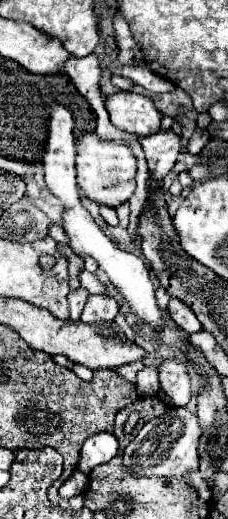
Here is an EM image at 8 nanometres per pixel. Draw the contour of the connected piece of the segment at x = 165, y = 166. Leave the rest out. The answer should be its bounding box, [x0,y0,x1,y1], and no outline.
[139,128,181,184]

